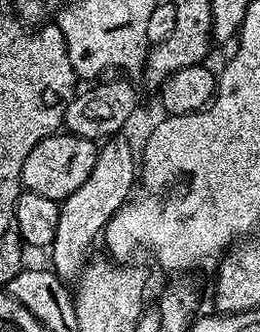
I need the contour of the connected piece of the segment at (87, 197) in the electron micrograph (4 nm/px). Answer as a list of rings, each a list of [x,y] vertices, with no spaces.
[[[109,137],[99,144],[94,161],[94,169],[90,169],[90,177],[74,189],[60,203],[58,213],[58,230],[54,232],[54,241],[50,248],[52,254],[51,270],[58,278],[65,281],[76,281],[80,278],[84,264],[89,262],[93,254],[92,242],[99,240],[104,227],[114,217],[114,213],[128,202],[138,183],[138,155],[132,152],[130,144],[124,137]]]

